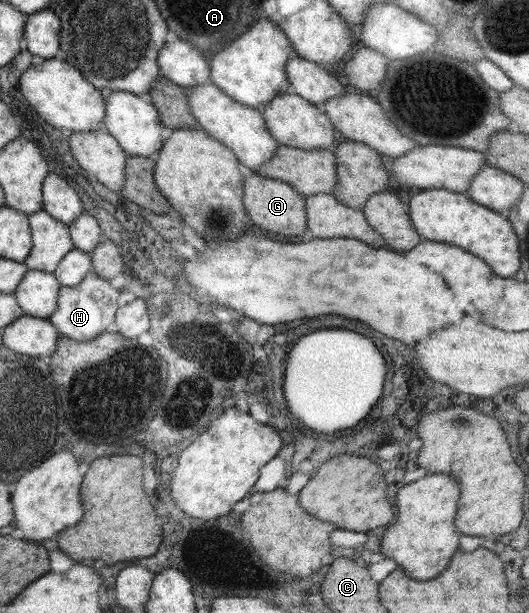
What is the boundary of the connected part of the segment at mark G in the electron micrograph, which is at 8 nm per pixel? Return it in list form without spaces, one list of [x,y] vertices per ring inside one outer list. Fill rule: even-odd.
[[[245,172],[243,179],[243,204],[251,224],[257,224],[263,230],[277,232],[283,236],[297,236],[306,228],[306,210],[304,197],[286,183],[270,180],[257,174]]]

